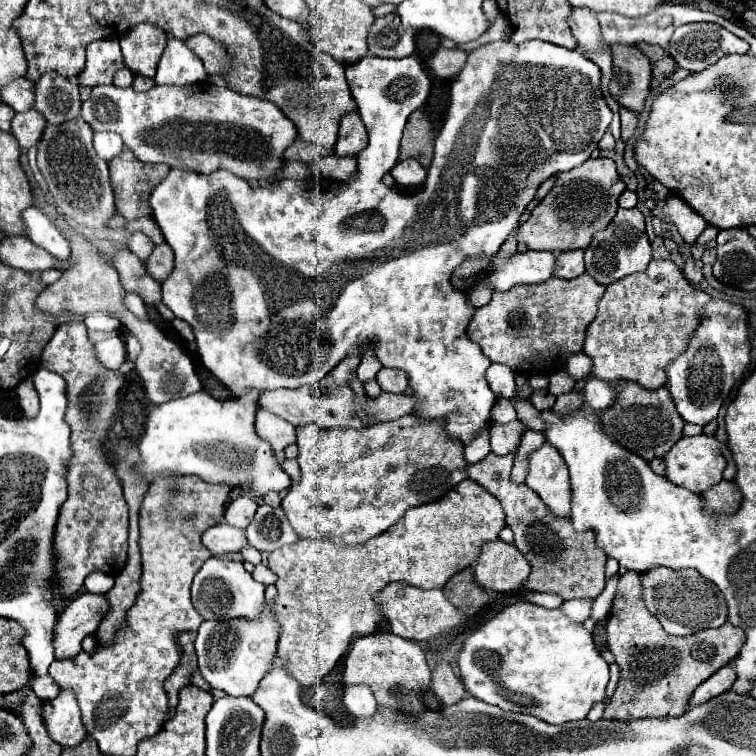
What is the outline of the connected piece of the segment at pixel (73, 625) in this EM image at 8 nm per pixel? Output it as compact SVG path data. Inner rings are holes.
M80 593L72 599L54 625L54 657L58 661L74 659L82 651L82 639L98 629L106 611L104 595Z

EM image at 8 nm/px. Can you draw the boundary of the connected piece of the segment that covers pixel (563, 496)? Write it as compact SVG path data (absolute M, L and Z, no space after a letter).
M544 443L530 455L526 485L540 495L546 507L558 515L570 515L570 477L568 467L550 443Z

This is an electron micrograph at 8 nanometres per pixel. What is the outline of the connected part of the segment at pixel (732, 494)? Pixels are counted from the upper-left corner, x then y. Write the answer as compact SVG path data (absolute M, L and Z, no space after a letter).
M720 481L702 497L706 509L718 513L736 513L742 503L742 493L734 481Z

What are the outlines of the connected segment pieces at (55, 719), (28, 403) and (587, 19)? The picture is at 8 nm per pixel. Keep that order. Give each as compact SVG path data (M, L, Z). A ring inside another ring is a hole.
M62 691L54 701L44 701L44 723L50 737L62 747L74 747L86 735L76 697L70 691Z
M24 379L22 383L18 383L14 391L16 391L16 399L18 399L18 405L22 407L24 415L34 417L38 413L38 393L34 389L32 379Z
M574 7L570 13L570 29L584 49L598 49L600 47L600 25L594 11L584 7Z

